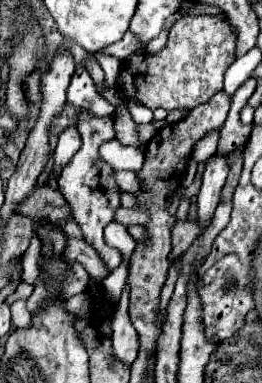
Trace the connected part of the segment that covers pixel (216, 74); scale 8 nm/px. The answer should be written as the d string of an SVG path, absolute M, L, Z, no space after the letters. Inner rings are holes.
M183 16L173 24L169 42L159 54L145 56L143 60L133 56L131 60L121 62L121 80L117 84L117 92L121 90L123 98L139 100L151 110L159 106L165 110L193 110L223 90L223 76L233 60L235 34L225 16Z

